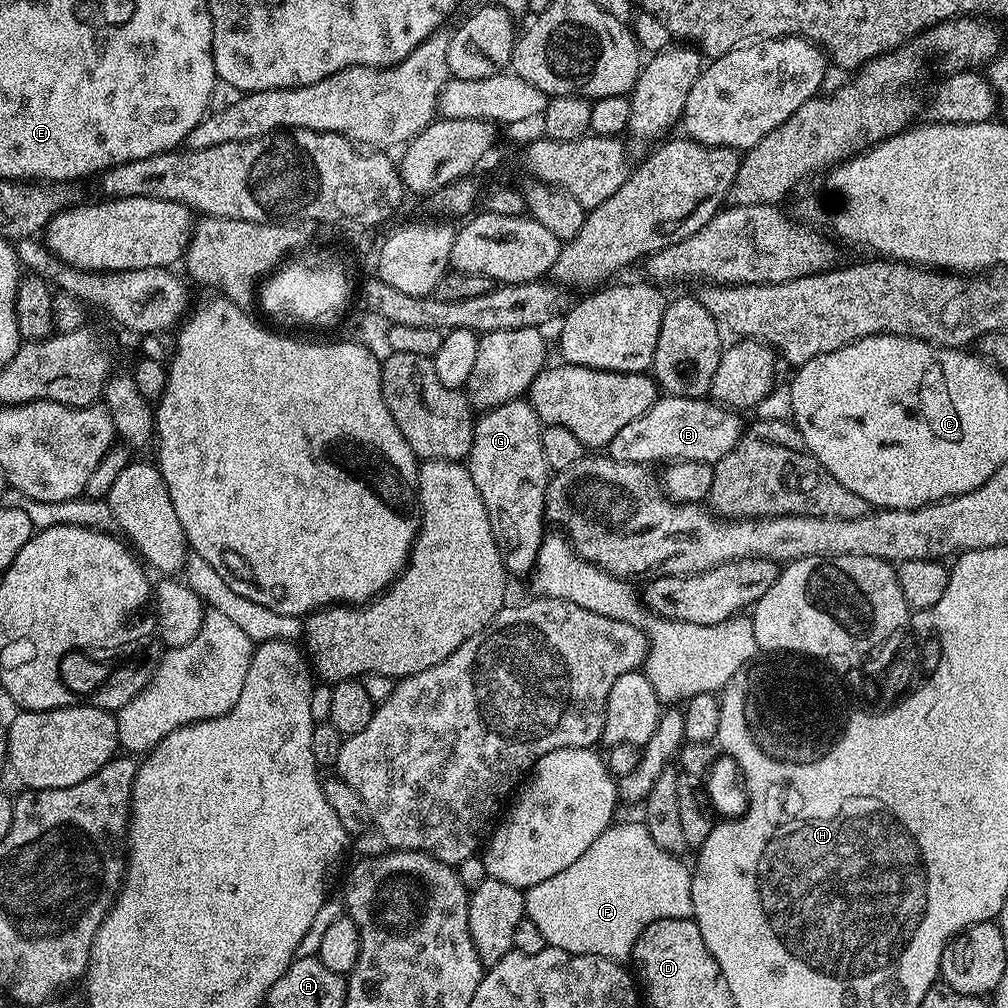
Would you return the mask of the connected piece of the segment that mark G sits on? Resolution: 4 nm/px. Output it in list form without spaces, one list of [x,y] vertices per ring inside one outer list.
[[[524,398],[511,400],[497,408],[489,408],[481,416],[484,417],[476,420],[472,449],[468,451],[466,467],[470,478],[474,478],[474,486],[478,486],[478,494],[482,494],[482,502],[486,502],[500,555],[504,558],[504,567],[512,574],[528,574],[536,566],[538,552],[546,535],[544,495],[548,489],[550,469],[546,454],[542,454],[542,425],[538,414]]]

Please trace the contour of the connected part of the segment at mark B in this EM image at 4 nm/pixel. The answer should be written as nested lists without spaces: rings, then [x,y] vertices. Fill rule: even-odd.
[[[661,395],[642,414],[642,418],[634,418],[627,426],[618,430],[609,442],[606,452],[613,460],[653,466],[659,460],[675,462],[677,460],[693,460],[703,464],[715,465],[734,446],[738,446],[740,437],[744,435],[745,421],[740,421],[741,413],[723,404],[717,404],[708,398],[695,396]]]

